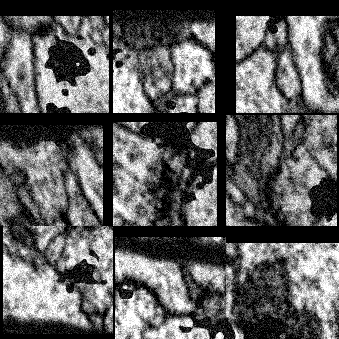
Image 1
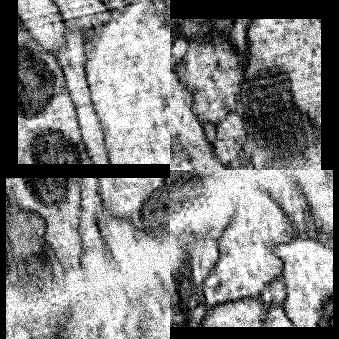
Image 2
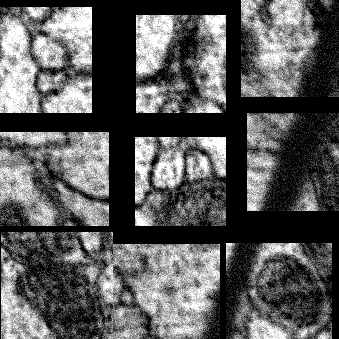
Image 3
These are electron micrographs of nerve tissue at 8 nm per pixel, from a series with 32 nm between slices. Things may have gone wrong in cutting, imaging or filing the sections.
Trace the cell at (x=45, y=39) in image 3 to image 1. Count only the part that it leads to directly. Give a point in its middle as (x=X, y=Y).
(x=289, y=80)

